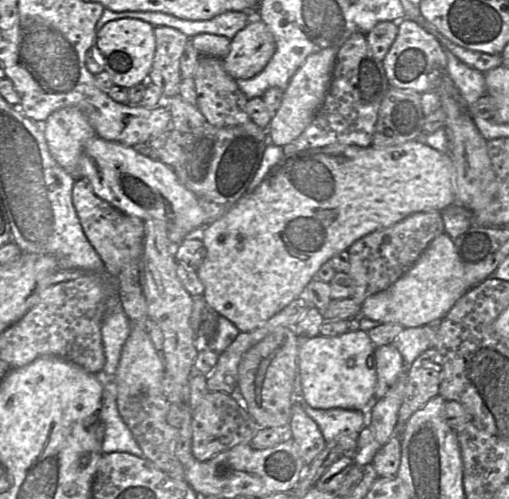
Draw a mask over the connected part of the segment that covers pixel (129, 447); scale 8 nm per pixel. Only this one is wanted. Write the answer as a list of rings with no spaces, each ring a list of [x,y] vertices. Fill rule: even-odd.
[[[103,371],[96,375],[103,385],[100,409],[100,419],[104,425],[103,454],[127,452],[140,458],[144,457],[142,449],[118,411],[113,379],[105,375]]]

